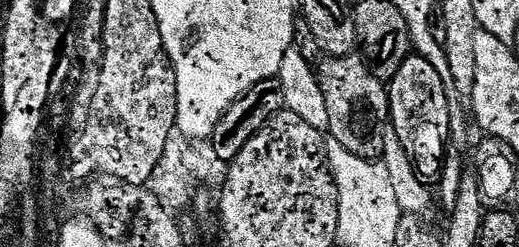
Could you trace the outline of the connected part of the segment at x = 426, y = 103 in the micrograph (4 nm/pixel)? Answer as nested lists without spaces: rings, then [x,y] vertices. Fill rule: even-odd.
[[[426,56],[406,58],[400,72],[396,72],[396,76],[389,83],[390,121],[400,136],[400,142],[408,151],[408,157],[415,168],[416,176],[426,186],[433,187],[442,177],[443,163],[448,153],[446,141],[450,138],[450,98],[446,95],[447,79],[445,77],[442,79],[441,72],[428,59],[422,57]]]

